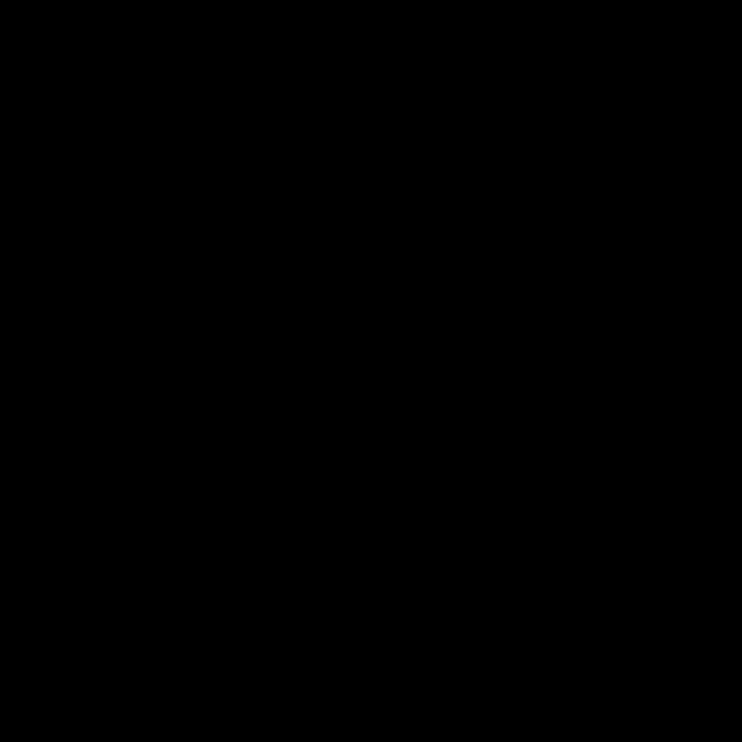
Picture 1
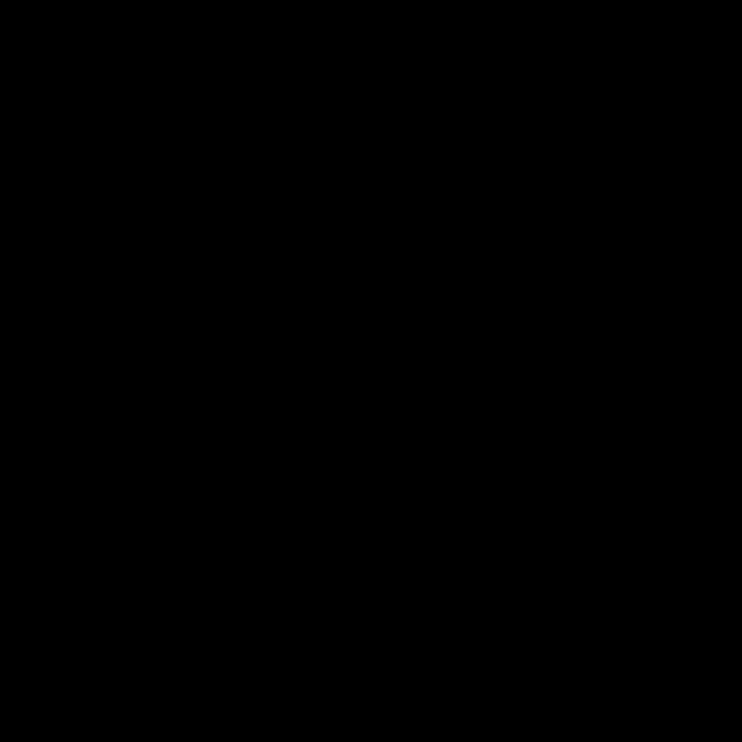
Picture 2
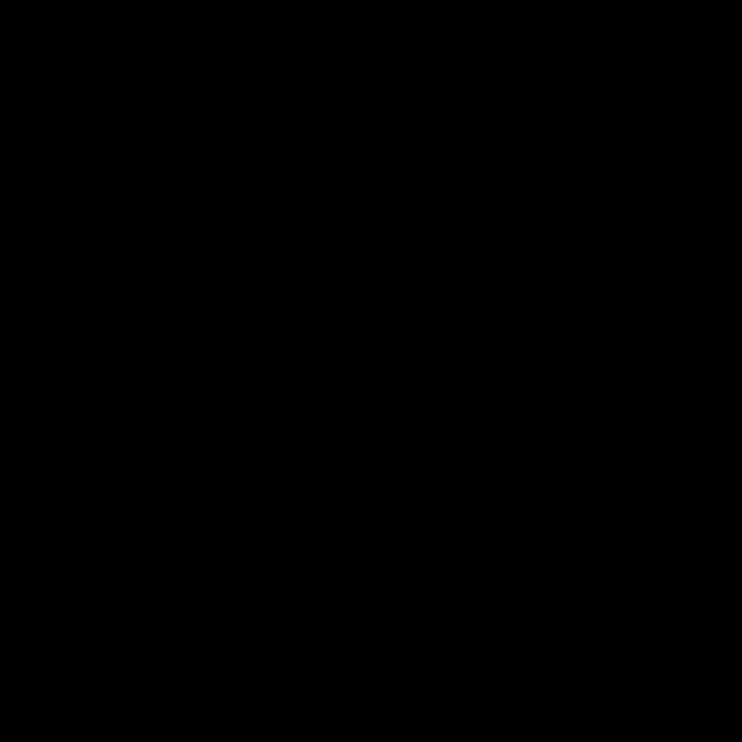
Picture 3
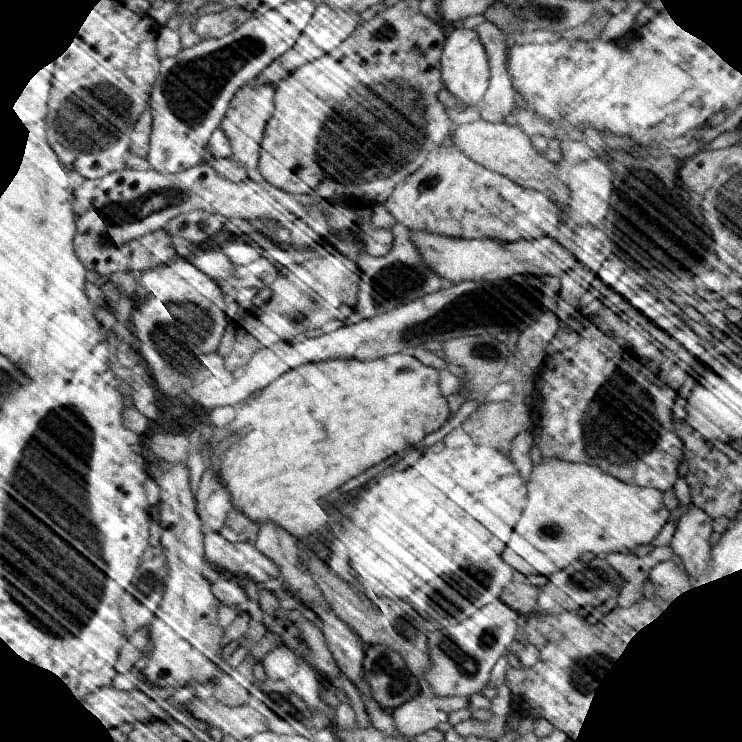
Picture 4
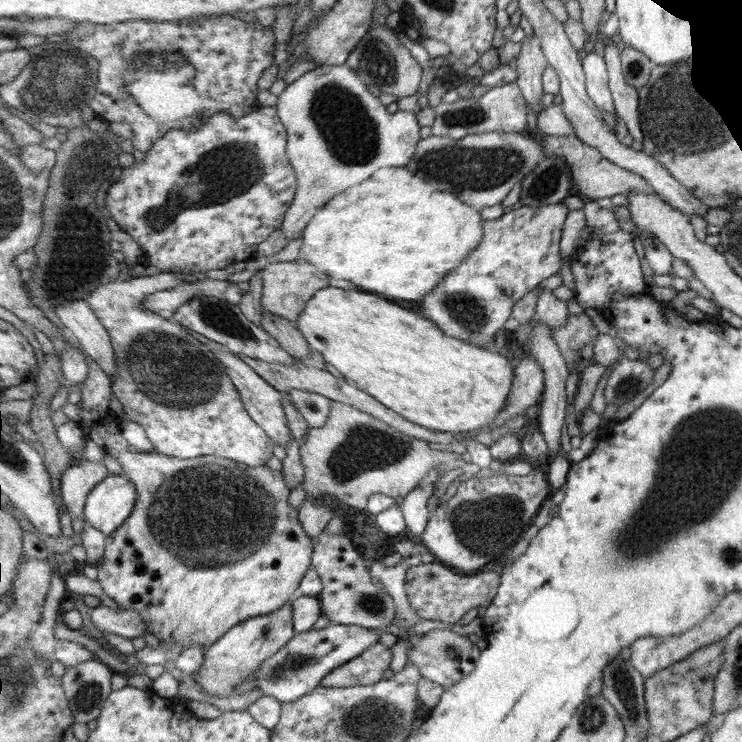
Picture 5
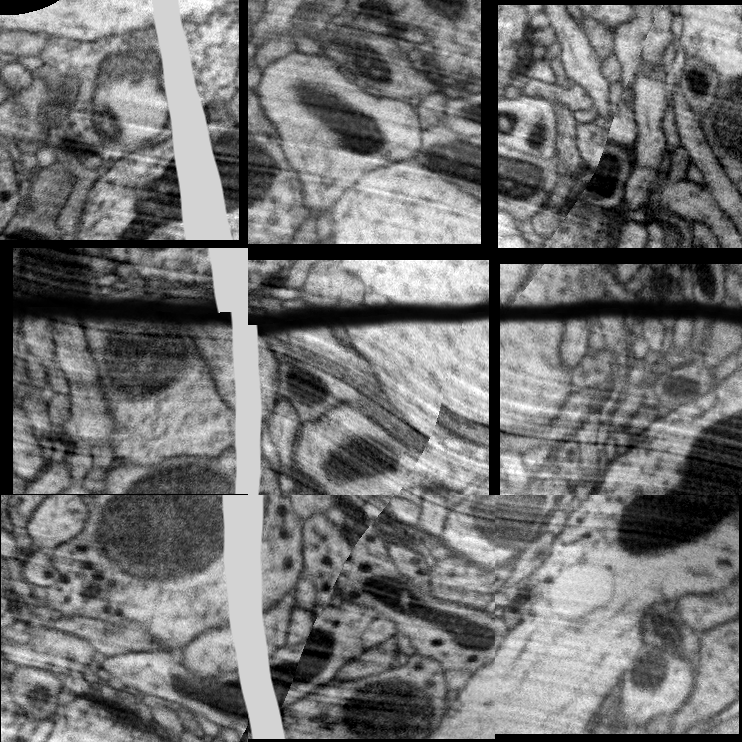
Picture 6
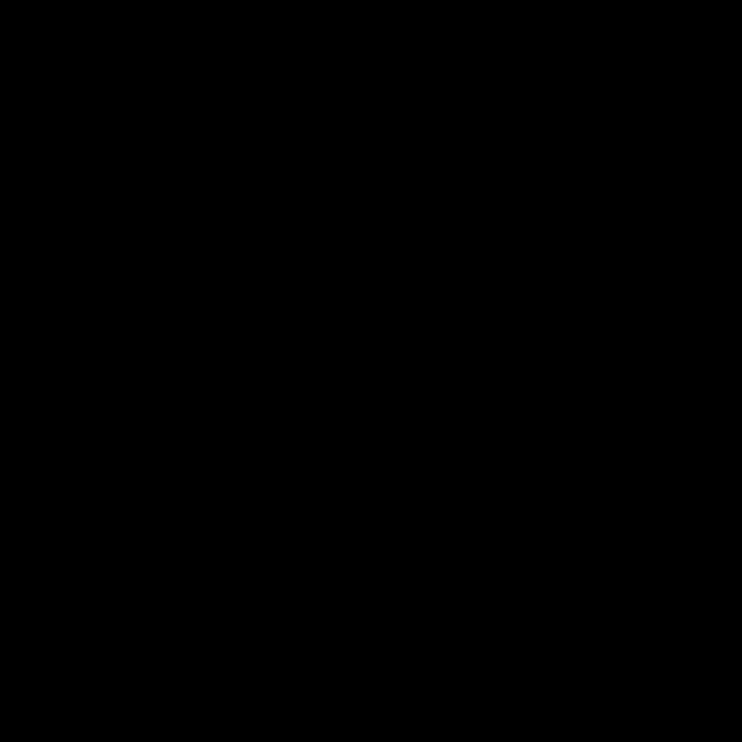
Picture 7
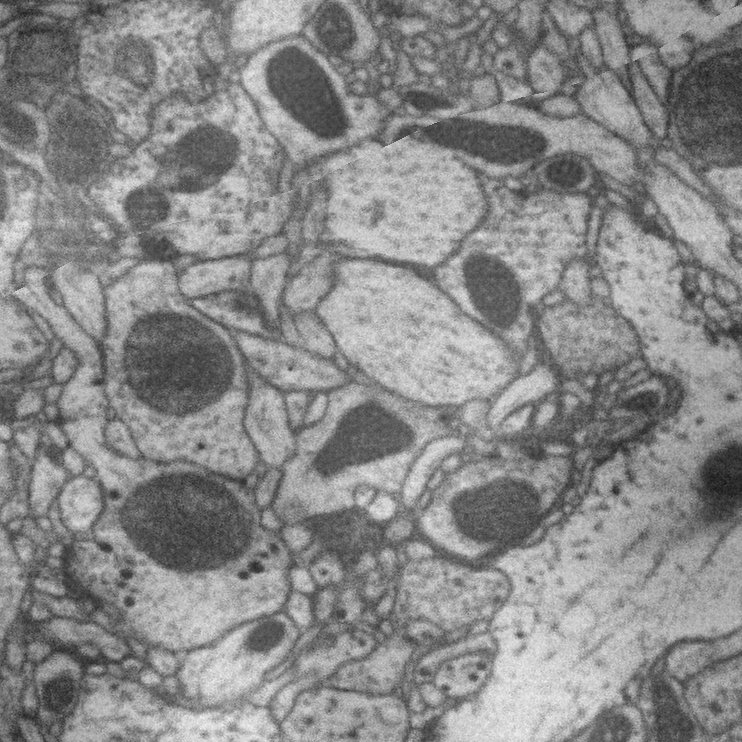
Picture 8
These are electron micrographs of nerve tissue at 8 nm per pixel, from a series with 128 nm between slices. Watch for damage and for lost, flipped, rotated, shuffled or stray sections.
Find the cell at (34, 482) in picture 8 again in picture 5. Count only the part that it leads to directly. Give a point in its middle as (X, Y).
(79, 481)

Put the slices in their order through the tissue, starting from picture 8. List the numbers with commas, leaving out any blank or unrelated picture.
8, 5, 6, 4

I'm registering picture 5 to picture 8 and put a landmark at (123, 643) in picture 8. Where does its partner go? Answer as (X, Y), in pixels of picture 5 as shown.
(138, 652)

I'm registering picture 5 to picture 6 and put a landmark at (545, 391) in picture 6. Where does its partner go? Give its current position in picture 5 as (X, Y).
(511, 405)

